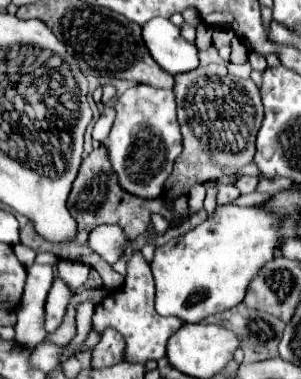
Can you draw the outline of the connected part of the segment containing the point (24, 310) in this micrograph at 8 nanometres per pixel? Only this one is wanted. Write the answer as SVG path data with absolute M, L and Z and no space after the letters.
M33 263L28 267L24 297L20 299L20 309L16 311L16 341L20 345L38 345L48 335L44 329L44 305L52 279L54 271L50 265Z

